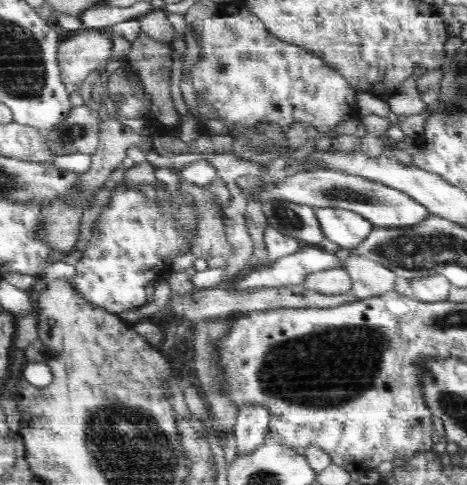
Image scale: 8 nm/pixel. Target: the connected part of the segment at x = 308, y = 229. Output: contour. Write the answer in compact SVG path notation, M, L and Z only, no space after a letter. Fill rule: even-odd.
M266 200L262 203L262 211L269 226L276 228L284 236L292 236L308 244L326 240L312 206L284 200Z

